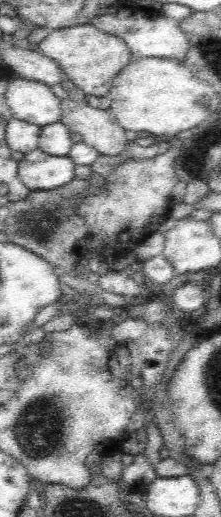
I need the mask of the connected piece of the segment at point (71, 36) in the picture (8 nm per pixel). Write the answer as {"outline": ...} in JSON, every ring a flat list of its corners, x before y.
{"outline":[[91,23,49,30,36,48,44,56,56,61,64,78,68,77,85,95,96,97,108,96,114,77,130,63,130,50,124,40,104,32,102,27,97,28]]}

